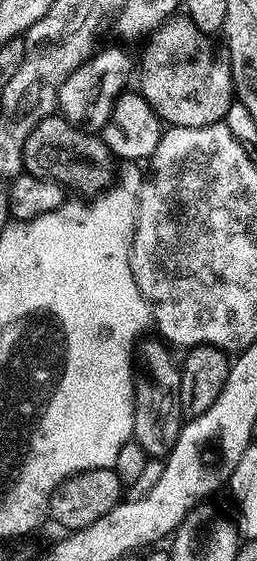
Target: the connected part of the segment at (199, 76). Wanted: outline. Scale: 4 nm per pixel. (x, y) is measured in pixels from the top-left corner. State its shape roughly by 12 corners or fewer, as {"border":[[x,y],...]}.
{"border":[[191,19],[153,32],[138,90],[168,127],[223,123],[232,68]]}

